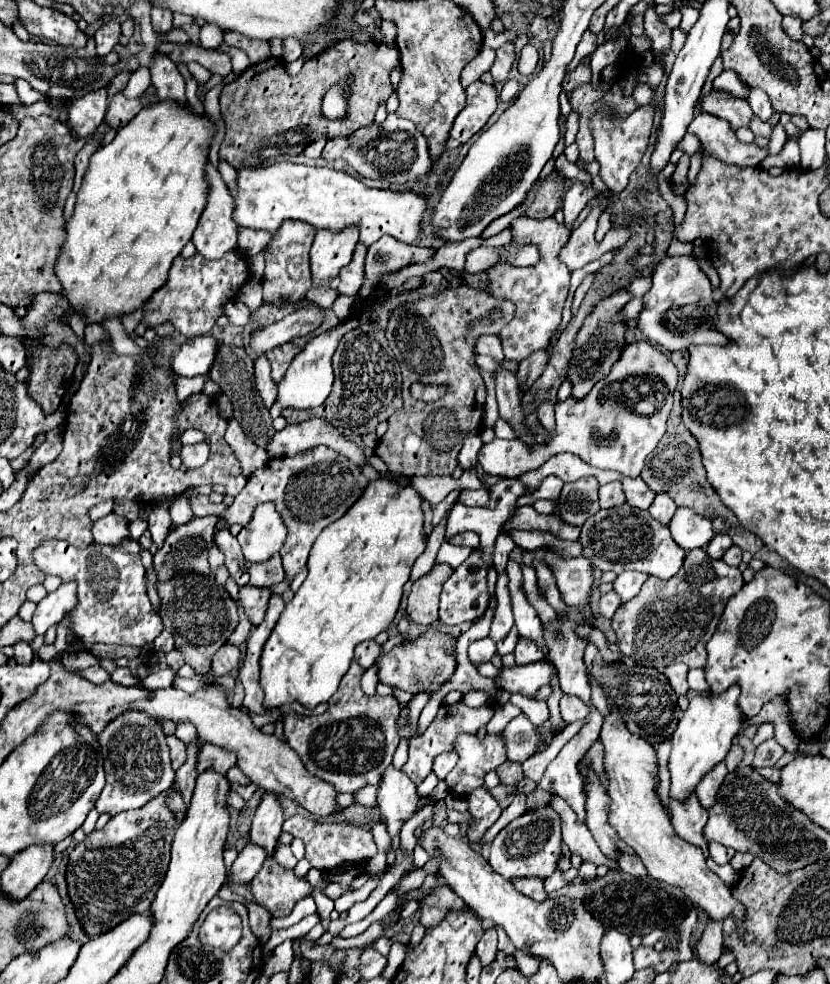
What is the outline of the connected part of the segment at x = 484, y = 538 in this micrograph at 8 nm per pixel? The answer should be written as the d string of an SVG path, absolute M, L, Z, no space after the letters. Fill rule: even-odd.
M497 481L491 489L489 489L489 501L483 507L467 507L461 503L455 503L455 507L451 509L451 515L447 519L447 537L459 533L459 531L475 531L481 537L481 545L483 560L486 563L493 564L493 547L495 547L495 539L497 535L503 531L503 525L515 515L517 507L517 499L521 495L527 493L525 483L521 481Z

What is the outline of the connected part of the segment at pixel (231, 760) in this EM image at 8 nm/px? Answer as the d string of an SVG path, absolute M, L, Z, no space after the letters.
M203 743L199 751L199 773L205 771L217 771L217 773L227 773L233 765L237 763L237 755L233 751L225 751L221 747L215 747L211 743Z

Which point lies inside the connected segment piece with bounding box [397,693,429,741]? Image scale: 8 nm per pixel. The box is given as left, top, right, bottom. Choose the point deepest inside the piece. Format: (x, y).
(407, 722)

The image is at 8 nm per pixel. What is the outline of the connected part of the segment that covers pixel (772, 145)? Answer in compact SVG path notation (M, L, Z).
M775 125L775 127L773 127L773 133L771 133L771 137L769 137L769 151L771 151L771 153L779 153L785 139L787 139L787 135L785 135L785 131L783 131L783 125Z

